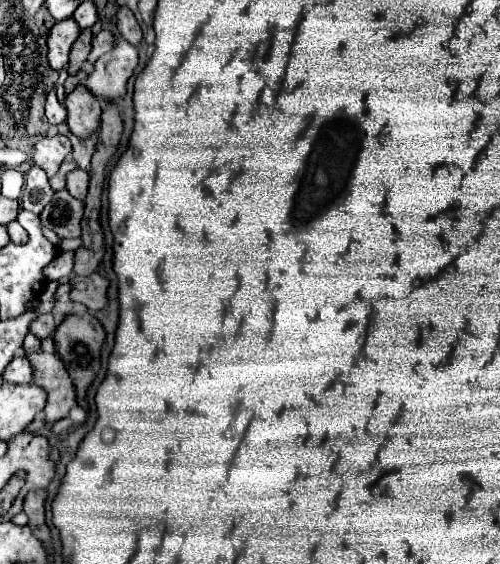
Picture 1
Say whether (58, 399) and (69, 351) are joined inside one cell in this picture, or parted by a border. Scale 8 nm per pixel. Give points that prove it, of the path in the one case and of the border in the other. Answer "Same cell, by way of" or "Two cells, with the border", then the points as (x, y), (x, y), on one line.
Two cells, with the border (56, 354), (62, 359), (67, 372), (73, 379), (76, 386), (78, 404)

